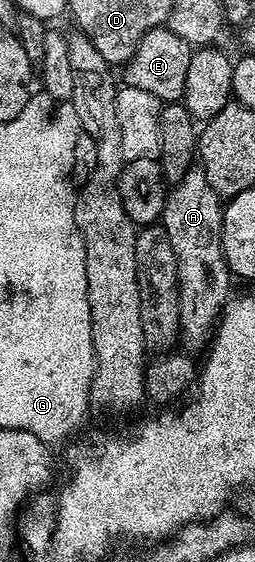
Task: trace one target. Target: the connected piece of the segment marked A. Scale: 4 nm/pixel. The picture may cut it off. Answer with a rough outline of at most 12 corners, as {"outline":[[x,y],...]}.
{"outline":[[194,165],[167,192],[179,338],[205,346],[230,298],[222,199]]}

